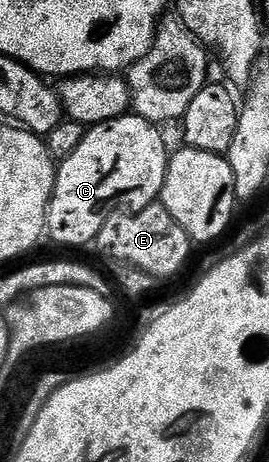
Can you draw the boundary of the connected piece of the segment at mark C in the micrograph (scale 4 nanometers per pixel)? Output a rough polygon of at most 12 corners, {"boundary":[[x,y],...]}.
{"boundary":[[158,126],[87,127],[58,164],[46,234],[94,244],[162,193]]}

